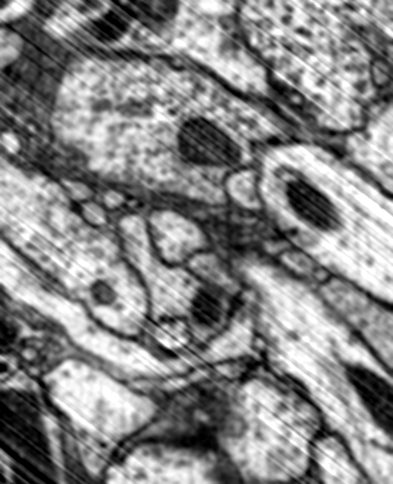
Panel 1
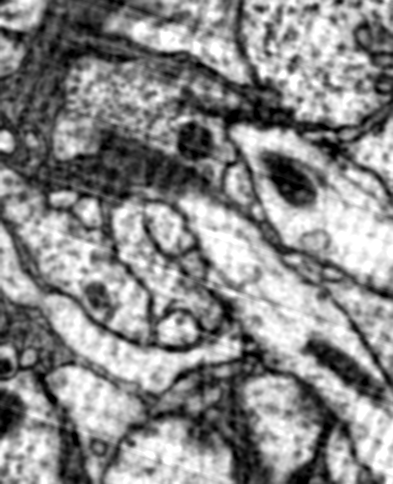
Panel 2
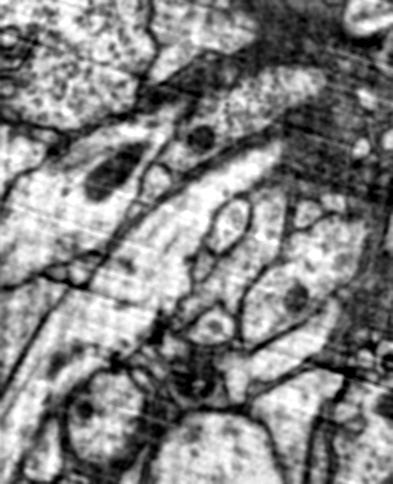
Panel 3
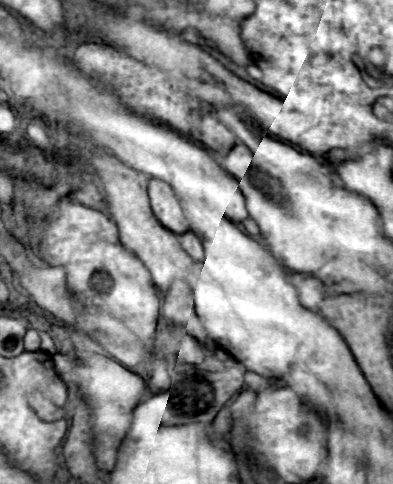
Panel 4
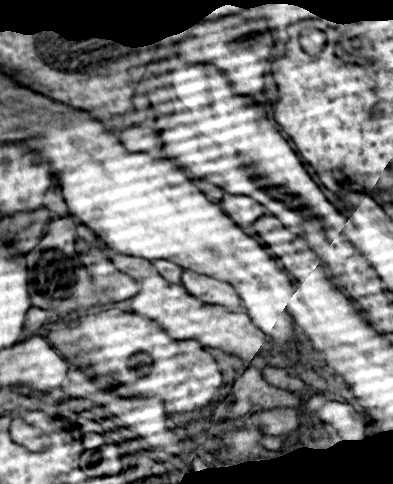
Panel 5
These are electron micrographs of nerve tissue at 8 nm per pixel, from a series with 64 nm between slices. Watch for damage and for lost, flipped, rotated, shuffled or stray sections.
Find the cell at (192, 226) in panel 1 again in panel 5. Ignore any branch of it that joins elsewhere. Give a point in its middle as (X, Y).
(204, 288)

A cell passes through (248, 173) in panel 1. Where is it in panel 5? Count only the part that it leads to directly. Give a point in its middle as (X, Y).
(245, 213)

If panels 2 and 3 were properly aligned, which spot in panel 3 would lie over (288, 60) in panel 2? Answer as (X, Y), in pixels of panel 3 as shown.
(104, 60)

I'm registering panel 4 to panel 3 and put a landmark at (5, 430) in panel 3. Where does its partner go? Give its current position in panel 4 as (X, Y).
(381, 449)

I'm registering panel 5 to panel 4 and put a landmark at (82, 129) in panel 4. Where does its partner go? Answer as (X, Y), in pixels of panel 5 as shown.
(315, 335)

